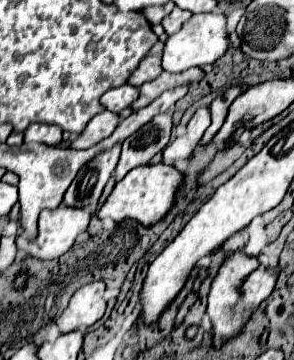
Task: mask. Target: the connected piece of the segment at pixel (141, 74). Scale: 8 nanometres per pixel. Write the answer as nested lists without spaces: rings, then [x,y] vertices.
[[[156,42],[154,48],[150,48],[150,52],[142,58],[142,64],[138,64],[138,68],[130,74],[128,84],[142,86],[144,82],[154,80],[156,76],[160,76],[160,72],[162,72],[160,58],[162,58],[162,42]]]

